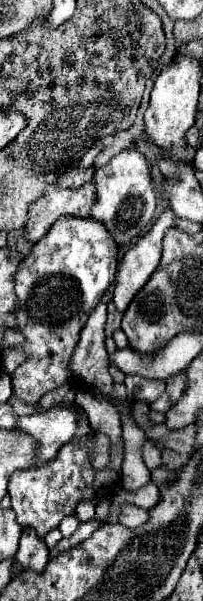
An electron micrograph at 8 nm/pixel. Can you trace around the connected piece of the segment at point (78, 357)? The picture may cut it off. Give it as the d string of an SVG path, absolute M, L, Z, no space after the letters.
M99 302L91 312L85 328L81 330L81 340L69 362L69 374L73 378L85 380L85 384L97 386L105 396L109 396L113 390L113 380L109 374L109 360L103 342L105 318L107 318L107 306Z

